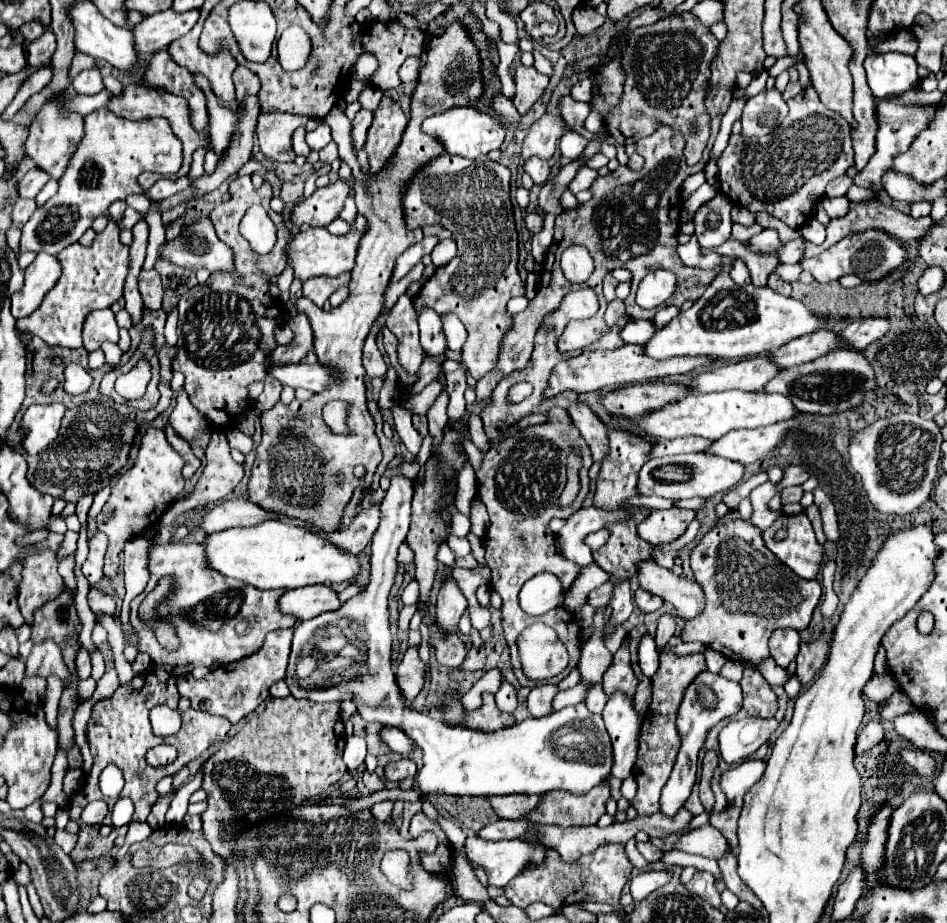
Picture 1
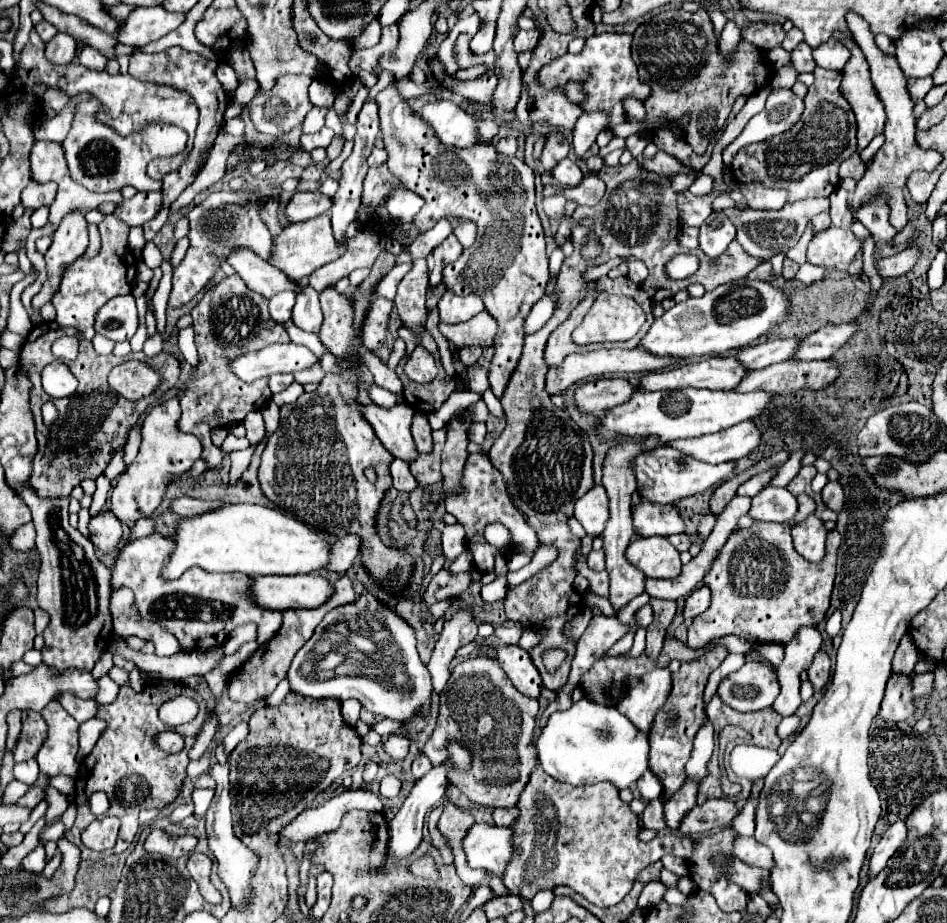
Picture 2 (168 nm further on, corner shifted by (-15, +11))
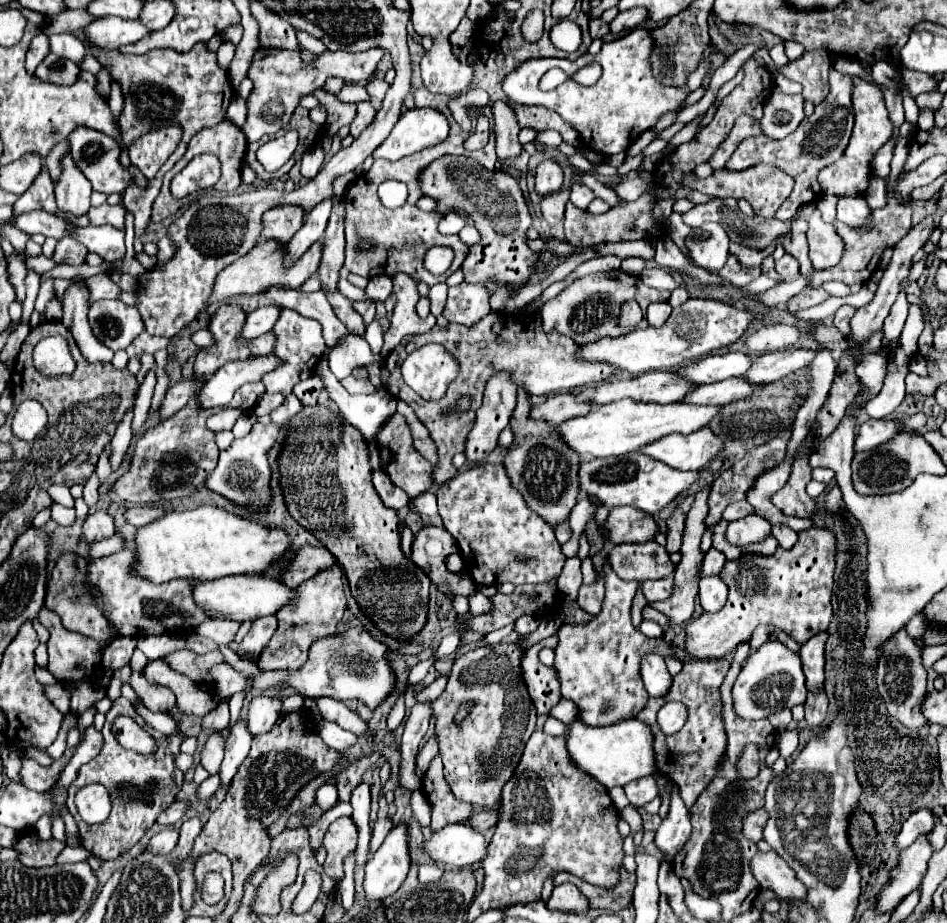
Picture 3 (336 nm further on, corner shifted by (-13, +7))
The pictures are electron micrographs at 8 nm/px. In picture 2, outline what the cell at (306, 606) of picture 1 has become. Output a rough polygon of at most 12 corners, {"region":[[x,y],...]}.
{"region":[[320,574],[258,576],[254,598],[272,610],[318,608],[334,594]]}

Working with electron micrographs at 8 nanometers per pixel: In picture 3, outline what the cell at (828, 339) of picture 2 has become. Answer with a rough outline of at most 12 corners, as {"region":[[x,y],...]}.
{"region":[[804,348],[760,354],[742,378],[764,384],[802,370],[814,356]]}

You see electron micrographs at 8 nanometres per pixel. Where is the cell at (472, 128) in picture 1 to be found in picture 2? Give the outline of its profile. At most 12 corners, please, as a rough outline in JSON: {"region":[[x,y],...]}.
{"region":[[454,102],[420,112],[436,136],[456,148],[478,144],[478,122]]}

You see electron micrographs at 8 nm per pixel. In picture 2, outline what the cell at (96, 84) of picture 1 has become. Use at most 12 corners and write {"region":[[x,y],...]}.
{"region":[[86,46],[78,62],[90,70],[106,70],[108,58]]}

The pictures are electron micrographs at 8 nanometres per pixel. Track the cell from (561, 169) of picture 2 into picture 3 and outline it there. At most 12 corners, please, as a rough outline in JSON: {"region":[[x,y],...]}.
{"region":[[572,184],[570,202],[582,210],[596,194],[584,184]]}

